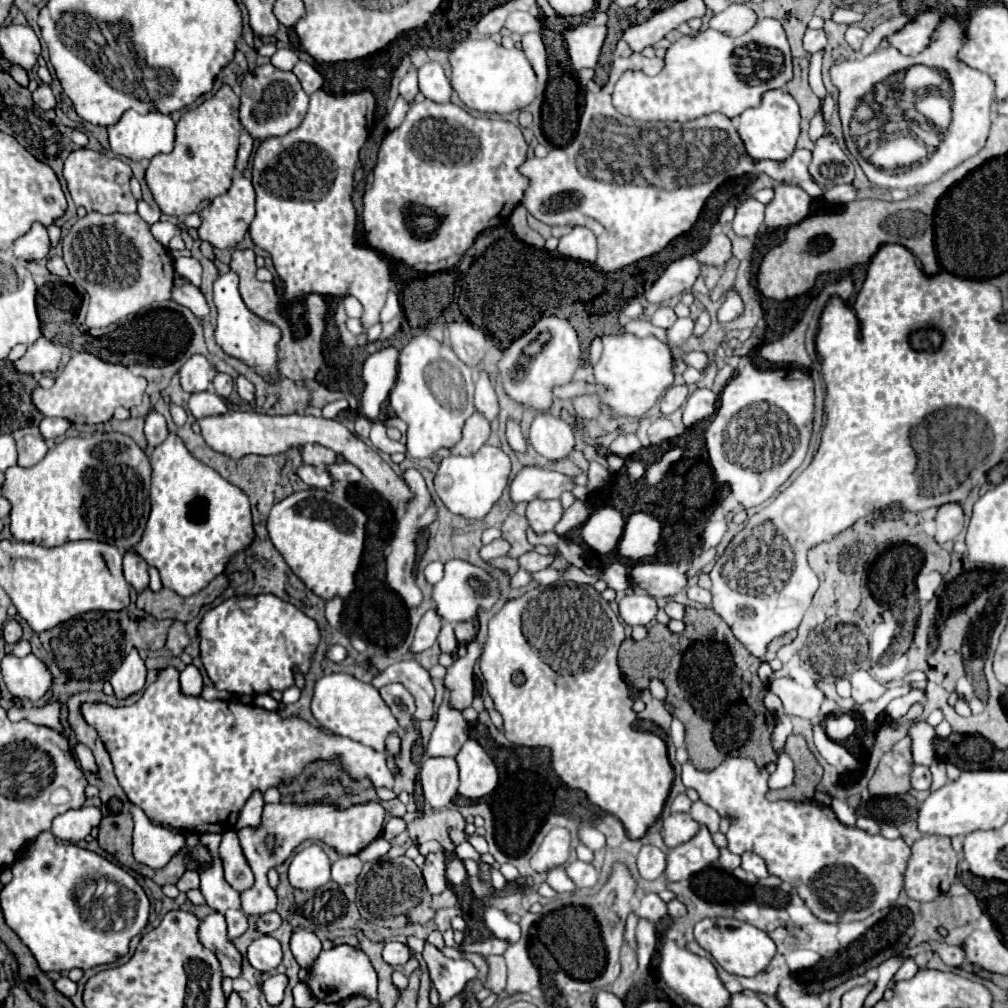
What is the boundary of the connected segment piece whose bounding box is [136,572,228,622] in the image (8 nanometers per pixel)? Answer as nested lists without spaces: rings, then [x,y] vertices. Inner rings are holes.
[[[222,572],[202,592],[192,594],[188,598],[178,596],[170,588],[162,588],[160,592],[152,592],[150,588],[146,588],[138,594],[136,606],[152,614],[154,618],[172,618],[188,622],[198,616],[202,606],[212,604],[218,596],[222,596],[226,588],[228,588],[228,574]]]

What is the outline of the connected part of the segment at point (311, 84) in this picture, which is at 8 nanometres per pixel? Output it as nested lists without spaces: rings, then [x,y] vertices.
[[[298,62],[296,66],[294,66],[294,70],[292,70],[296,76],[298,76],[298,80],[300,80],[300,84],[302,84],[302,88],[304,88],[304,92],[306,94],[312,94],[312,92],[316,92],[318,88],[322,88],[322,76],[314,70],[314,66],[310,66],[308,62]]]

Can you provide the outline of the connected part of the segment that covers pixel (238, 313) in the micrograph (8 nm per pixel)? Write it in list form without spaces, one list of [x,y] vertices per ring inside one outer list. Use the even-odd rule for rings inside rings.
[[[234,272],[218,276],[218,280],[214,282],[214,304],[218,310],[218,322],[216,322],[216,330],[214,330],[216,344],[228,356],[234,356],[234,358],[242,360],[244,364],[248,364],[250,368],[254,368],[254,372],[258,376],[262,376],[268,384],[274,384],[280,376],[280,372],[278,372],[278,342],[282,338],[280,328],[258,318],[254,312],[250,312],[246,308],[246,304],[242,302],[242,296],[238,292],[238,276]]]

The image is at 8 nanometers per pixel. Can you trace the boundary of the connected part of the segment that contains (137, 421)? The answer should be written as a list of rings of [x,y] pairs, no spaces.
[[[128,418],[124,422],[112,420],[112,430],[114,432],[122,432],[122,434],[130,436],[142,450],[146,450],[146,438],[144,438],[142,426],[144,426],[144,418]]]

